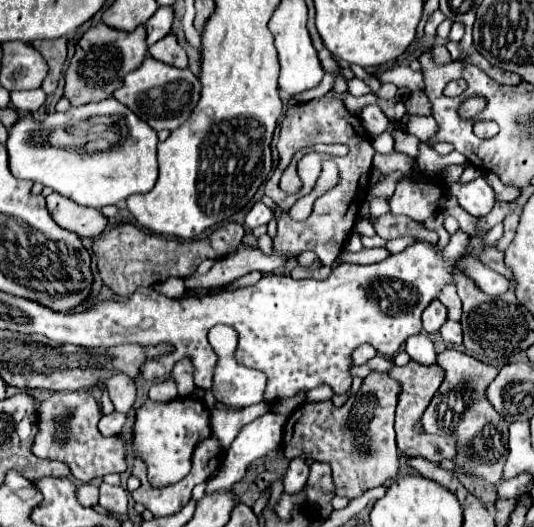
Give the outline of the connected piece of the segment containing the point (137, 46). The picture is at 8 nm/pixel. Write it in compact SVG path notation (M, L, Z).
M103 22L91 26L79 38L75 56L69 62L69 68L65 74L65 98L69 98L73 106L109 98L113 90L117 90L123 84L125 74L139 68L145 56L147 56L145 26L137 26L133 32L117 30L117 28L105 26Z

